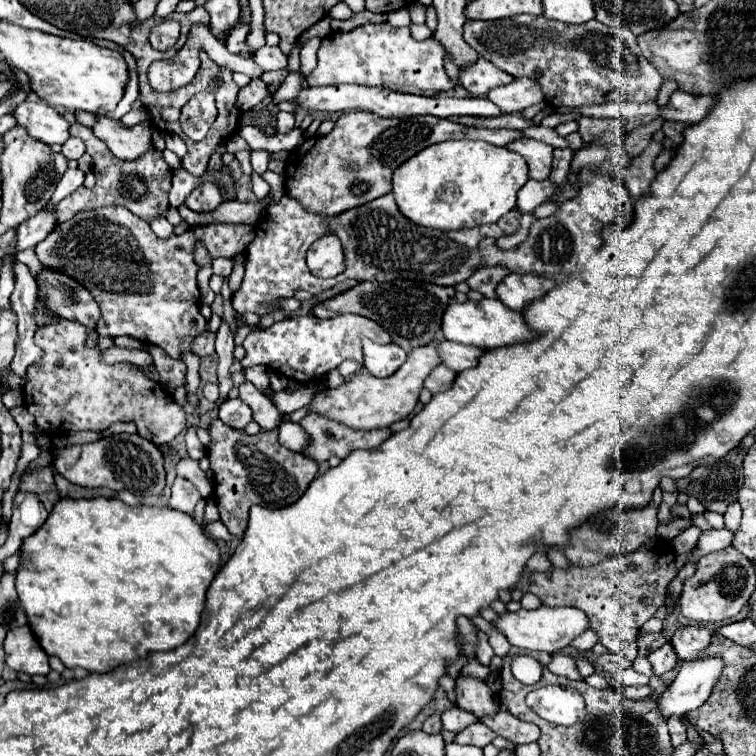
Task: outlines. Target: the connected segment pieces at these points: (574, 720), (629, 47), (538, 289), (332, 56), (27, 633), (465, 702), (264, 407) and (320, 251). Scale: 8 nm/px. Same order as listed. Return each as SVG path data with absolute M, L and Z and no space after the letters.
M543 686L527 696L527 704L533 712L537 712L541 718L553 724L573 726L585 720L585 702L581 694L567 686Z
M519 14L491 22L467 20L465 42L485 60L503 72L521 78L537 78L549 104L583 106L603 102L647 102L655 100L663 78L649 64L629 28L605 26L589 20L579 26L549 20L543 16Z
M513 272L497 286L497 298L511 310L521 312L527 302L545 296L545 292L549 292L553 286L555 282L545 276Z
M387 22L383 24L365 24L351 32L333 34L333 38L323 38L321 48L317 52L317 68L305 78L307 86L327 86L327 84L359 84L359 86L381 86L393 88L395 92L405 94L419 94L419 96L435 96L439 92L447 92L453 88L451 78L445 74L443 68L445 50L433 38L417 42L411 38L409 28L393 28Z
M29 626L13 628L13 632L9 632L3 642L3 650L5 664L15 672L25 672L29 676L45 676L51 670L47 664L47 654L39 648L39 642L35 640Z
M457 678L457 706L465 712L475 714L477 720L495 716L499 710L499 698L489 690L485 682L475 678Z
M243 382L239 386L239 398L251 406L253 420L261 426L261 430L273 430L281 424L281 412L251 382Z
M327 232L327 236L321 236L307 252L307 266L309 270L319 278L331 278L343 272L343 248L341 240L333 236L333 232Z

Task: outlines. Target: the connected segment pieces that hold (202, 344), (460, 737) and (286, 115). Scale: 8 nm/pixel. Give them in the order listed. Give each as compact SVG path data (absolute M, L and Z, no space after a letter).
M205 332L205 334L201 334L201 336L197 336L195 340L193 340L193 344L191 344L191 348L193 348L193 352L197 354L197 356L211 356L213 352L215 352L215 332Z
M475 722L475 724L467 726L465 730L461 730L461 732L455 736L453 742L455 742L455 744L471 744L471 746L483 748L483 746L487 746L495 736L497 736L497 734L495 734L491 728L487 728L487 726L481 724L481 722Z
M279 110L277 116L276 129L278 132L287 133L295 127L295 117L293 113Z

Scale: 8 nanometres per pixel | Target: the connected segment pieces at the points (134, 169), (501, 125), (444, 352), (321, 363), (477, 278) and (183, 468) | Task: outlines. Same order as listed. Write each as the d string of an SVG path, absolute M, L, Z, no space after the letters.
M73 124L69 128L69 132L71 132L71 136L79 136L85 142L86 153L91 154L91 158L93 158L93 172L97 176L97 184L93 188L81 186L71 196L63 198L55 208L57 224L69 220L71 216L75 216L81 210L93 210L93 208L113 206L113 204L125 206L127 210L131 210L135 216L139 216L145 222L149 222L153 218L165 218L167 216L167 212L169 212L167 194L171 188L173 170L167 166L167 162L163 160L159 150L151 150L135 162L125 162L125 160L111 158L107 144L97 140L97 136L93 136L91 128L87 128L83 124Z
M503 114L497 118L477 118L477 116L461 116L455 118L455 122L463 124L463 126L473 126L473 128L488 129L515 129L527 128L533 126L531 120L525 120L521 114Z
M449 340L437 342L437 352L439 352L441 362L443 362L447 368L455 370L455 372L461 372L461 370L473 368L473 366L477 364L479 356L483 354L481 348L463 346L463 344L449 342Z
M341 314L329 320L321 320L315 316L293 316L275 322L269 328L249 332L249 336L243 342L247 354L241 360L241 366L247 368L247 366L263 364L279 370L291 380L309 382L313 378L321 378L327 372L335 370L343 360L363 362L361 336L367 336L377 344L391 342L391 336L377 322L369 318L361 318L357 314Z
M493 266L493 268L481 268L477 270L469 280L467 284L473 288L473 290L479 290L485 298L495 298L495 286L507 276L507 268L505 266Z
M191 458L179 460L179 464L177 464L177 474L179 474L181 478L189 480L189 482L199 490L199 494L201 494L203 498L211 496L213 484L207 480L205 472L199 468L199 462L195 462L195 460L191 460Z

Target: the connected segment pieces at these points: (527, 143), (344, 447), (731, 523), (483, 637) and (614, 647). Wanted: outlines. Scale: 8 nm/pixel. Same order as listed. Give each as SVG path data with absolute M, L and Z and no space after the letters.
M521 138L521 140L513 140L513 144L507 144L507 148L525 158L527 168L529 168L529 178L533 178L533 180L549 178L553 146L533 140L533 138Z
M307 414L299 424L309 434L309 444L303 448L301 454L309 456L311 460L317 460L317 462L329 460L331 456L345 458L349 452L353 452L357 448L373 450L391 436L389 428L355 432L343 424L337 424L325 416L317 416L317 414Z
M733 502L733 504L729 504L729 508L725 512L725 528L735 532L739 528L739 522L741 522L741 506L739 506L739 502Z
M479 630L479 648L477 648L477 660L479 660L483 666L489 666L493 656L495 656L495 652L493 652L493 648L491 648L491 646L489 646L489 642L487 642L487 634Z
M661 538L645 542L637 552L629 556L617 556L603 560L591 568L573 566L569 572L553 568L551 572L535 572L531 592L539 596L545 606L575 606L581 608L591 622L591 628L599 634L601 644L611 652L637 658L637 632L663 604L669 582L677 576L673 546Z

